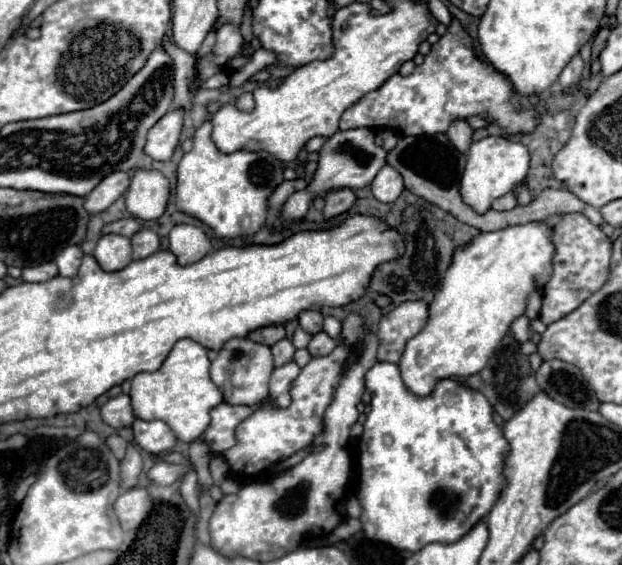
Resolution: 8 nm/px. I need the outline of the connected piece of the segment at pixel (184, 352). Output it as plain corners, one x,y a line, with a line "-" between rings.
191,338
179,340
169,352
167,360
157,372
141,372
131,380
131,404
133,412
141,420
163,420
171,424
177,440
193,442
209,426
209,410
223,402
223,394
217,390
209,376
207,348

